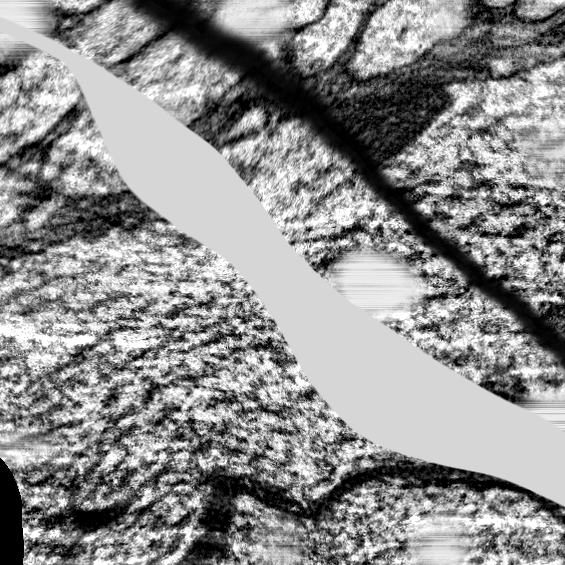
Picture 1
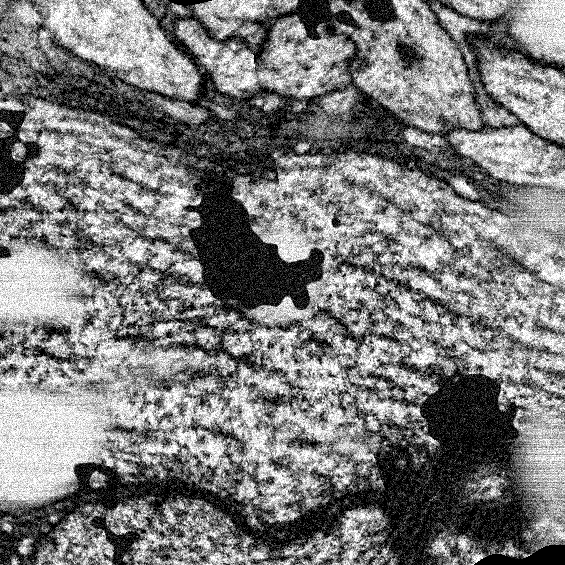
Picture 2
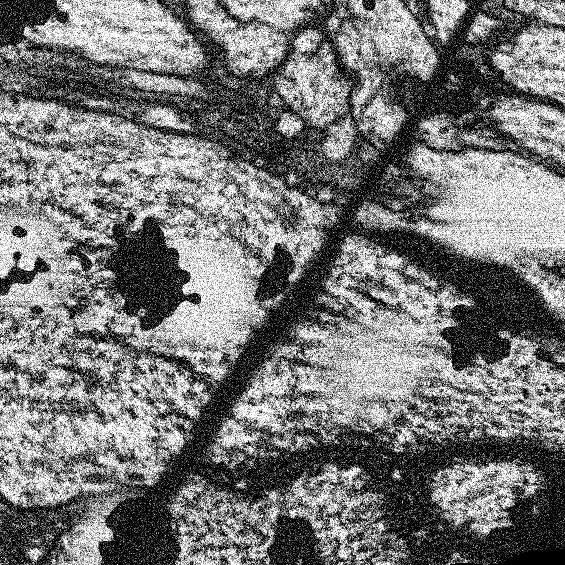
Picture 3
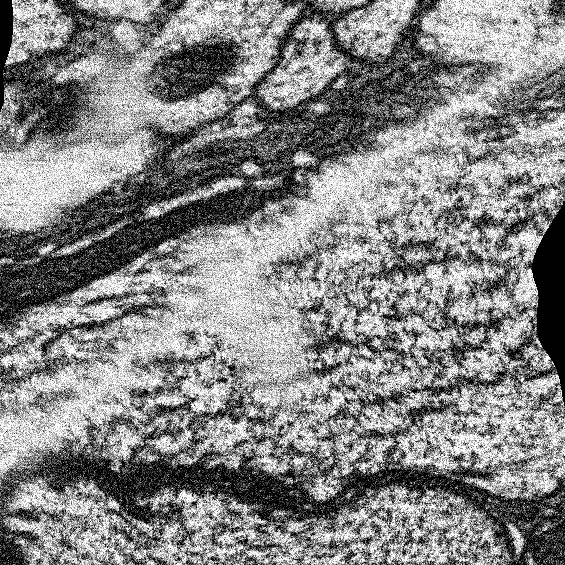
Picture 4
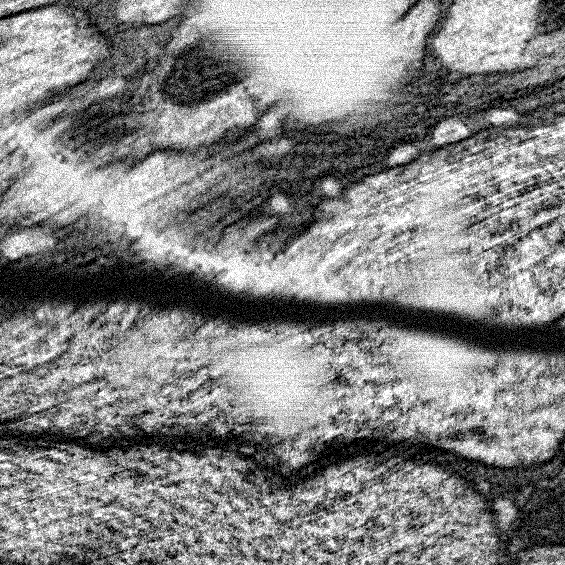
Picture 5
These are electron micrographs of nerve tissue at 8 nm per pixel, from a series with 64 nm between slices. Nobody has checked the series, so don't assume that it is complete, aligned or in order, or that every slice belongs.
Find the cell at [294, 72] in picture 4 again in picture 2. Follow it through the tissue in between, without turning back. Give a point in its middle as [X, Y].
[298, 60]

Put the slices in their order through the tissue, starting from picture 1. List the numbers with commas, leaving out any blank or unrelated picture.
1, 2, 3, 4, 5

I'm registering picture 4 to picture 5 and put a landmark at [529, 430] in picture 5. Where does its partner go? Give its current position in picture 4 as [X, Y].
[529, 471]

